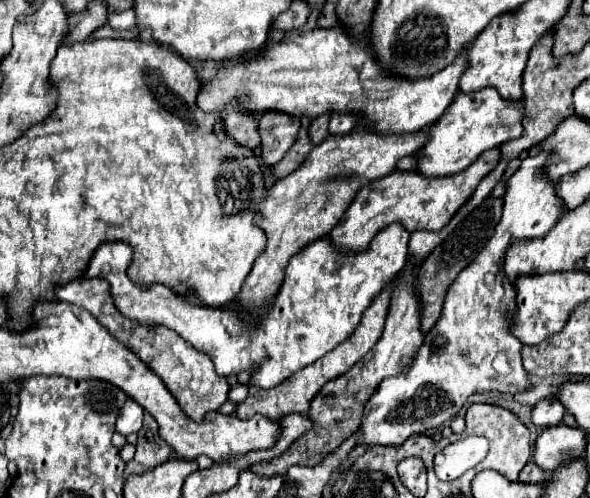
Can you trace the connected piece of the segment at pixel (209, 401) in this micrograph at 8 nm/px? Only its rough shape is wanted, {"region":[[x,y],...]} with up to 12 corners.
{"region":[[106,281],[56,285],[164,381],[190,419],[228,401],[210,357],[126,319]]}

